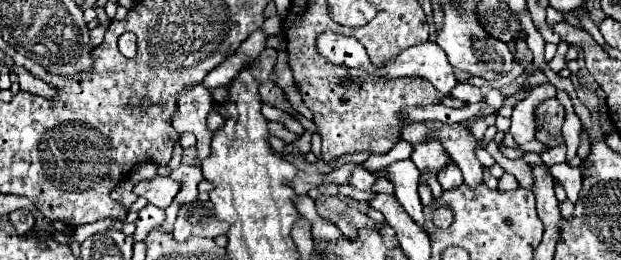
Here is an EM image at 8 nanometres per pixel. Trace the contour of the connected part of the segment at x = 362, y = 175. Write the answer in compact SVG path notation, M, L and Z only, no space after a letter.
M355 169L353 177L351 177L351 185L357 187L359 191L371 191L375 185L375 175L371 175L369 171L363 171L363 169Z

